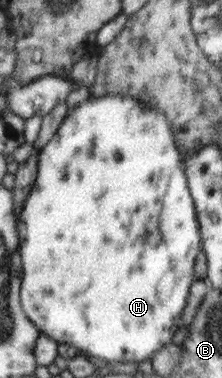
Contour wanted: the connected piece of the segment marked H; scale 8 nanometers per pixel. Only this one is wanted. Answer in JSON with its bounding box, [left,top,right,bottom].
[17,94,201,362]

